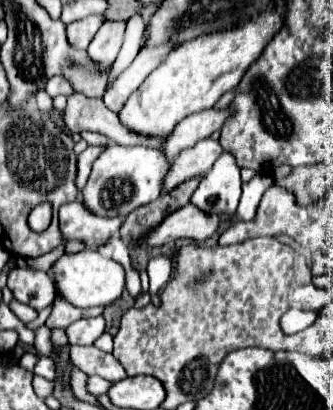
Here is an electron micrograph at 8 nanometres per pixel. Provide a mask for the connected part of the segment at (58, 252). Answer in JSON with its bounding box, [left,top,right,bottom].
[17,248,64,270]

